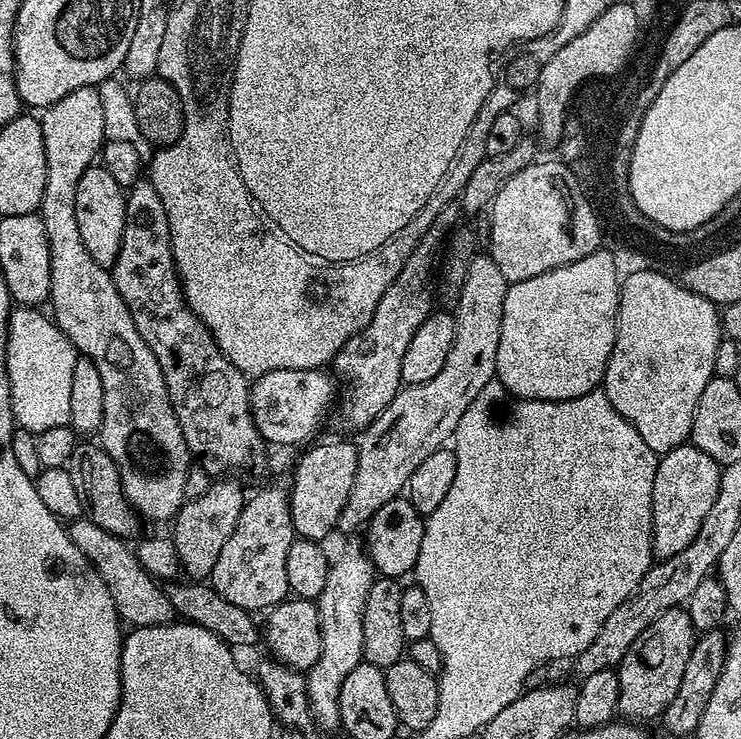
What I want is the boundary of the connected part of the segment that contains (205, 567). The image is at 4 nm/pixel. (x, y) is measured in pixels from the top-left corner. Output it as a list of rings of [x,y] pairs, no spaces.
[[[216,478],[209,483],[206,494],[197,500],[185,499],[171,525],[170,539],[176,545],[176,556],[180,559],[185,577],[196,582],[204,582],[211,577],[214,562],[218,562],[218,554],[222,554],[222,546],[226,546],[226,538],[234,534],[234,526],[238,526],[238,518],[244,509],[246,491],[236,478]]]

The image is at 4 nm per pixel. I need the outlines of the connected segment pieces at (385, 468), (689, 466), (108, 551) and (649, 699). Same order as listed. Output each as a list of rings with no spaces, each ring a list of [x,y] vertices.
[[[475,255],[466,271],[460,301],[454,313],[456,337],[450,346],[450,354],[446,354],[446,366],[442,366],[442,370],[438,370],[430,382],[401,387],[390,406],[386,406],[386,410],[382,410],[382,414],[378,414],[378,418],[374,418],[374,422],[370,422],[370,426],[359,433],[356,450],[358,474],[354,478],[354,486],[350,486],[350,498],[346,498],[346,506],[340,515],[338,528],[341,533],[352,532],[355,528],[363,529],[375,512],[382,510],[386,502],[397,499],[407,489],[410,474],[418,470],[418,465],[455,437],[458,422],[462,422],[462,414],[466,414],[466,406],[478,398],[482,386],[489,384],[496,375],[498,338],[502,334],[502,306],[506,302],[506,294],[501,271],[491,255]]]
[[[685,442],[659,457],[652,499],[653,557],[666,560],[685,550],[697,538],[698,530],[719,494],[721,471],[721,465],[710,458],[710,454],[698,450],[691,442]]]
[[[77,518],[67,525],[67,529],[74,546],[82,550],[102,582],[106,582],[106,590],[110,590],[110,598],[114,598],[116,612],[125,625],[145,628],[173,623],[174,613],[167,591],[140,565],[133,545],[125,537],[102,530],[102,526],[98,526],[91,518]]]
[[[684,606],[667,609],[634,639],[633,645],[626,650],[618,665],[618,712],[625,721],[644,722],[640,720],[663,717],[666,706],[670,706],[670,702],[674,702],[674,694],[678,694],[678,685],[682,682],[686,662],[690,659],[690,650],[694,650],[697,639],[698,633]]]

